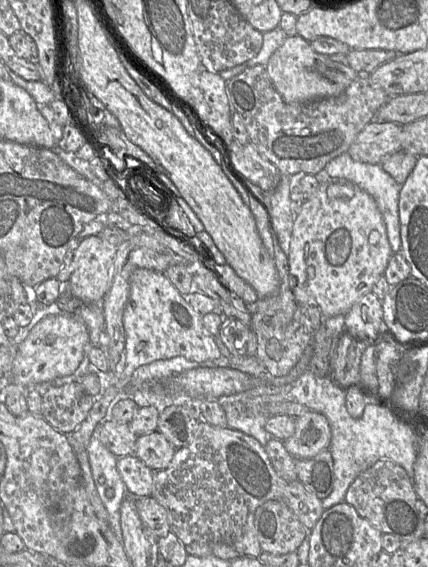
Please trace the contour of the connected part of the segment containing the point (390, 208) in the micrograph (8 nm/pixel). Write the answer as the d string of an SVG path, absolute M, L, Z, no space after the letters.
M344 153L331 160L324 169L315 175L320 183L332 183L337 180L345 180L356 184L361 189L370 194L374 199L383 220L386 225L386 233L388 241L393 253L401 251L401 236L399 222L399 193L401 185L398 184L387 172L385 172L380 164L370 164L353 159L348 153Z

